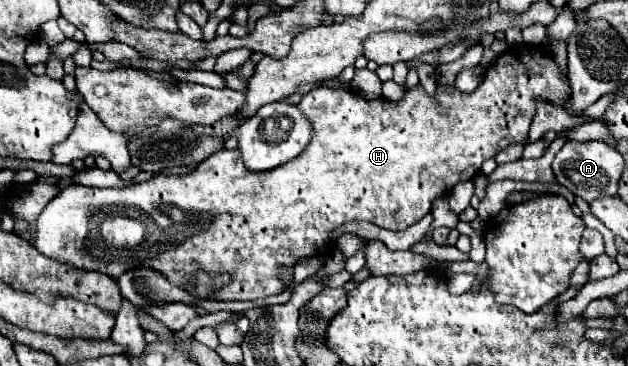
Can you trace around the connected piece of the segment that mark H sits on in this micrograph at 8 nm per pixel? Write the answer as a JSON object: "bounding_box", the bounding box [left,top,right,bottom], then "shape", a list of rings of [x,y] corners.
{"bounding_box":[32,45,570,301],"shape":[[[516,45],[516,47],[508,47],[506,53],[502,53],[496,63],[492,67],[488,67],[484,81],[478,85],[478,89],[470,95],[458,93],[456,87],[438,87],[436,97],[430,99],[422,87],[416,87],[412,91],[406,91],[404,99],[398,103],[392,103],[384,97],[380,99],[364,99],[360,93],[354,91],[342,91],[342,89],[330,89],[330,87],[320,87],[310,91],[308,95],[302,97],[302,101],[298,103],[298,109],[310,119],[312,127],[314,127],[314,141],[310,141],[306,145],[306,151],[302,151],[302,155],[298,155],[298,159],[292,159],[290,163],[284,163],[282,167],[276,167],[274,171],[264,171],[264,173],[252,173],[244,167],[240,151],[232,149],[232,151],[218,151],[214,155],[210,155],[210,159],[202,161],[198,165],[196,171],[192,171],[190,175],[158,175],[150,181],[144,183],[136,183],[136,185],[128,185],[128,187],[118,187],[118,189],[98,189],[98,187],[84,187],[84,185],[68,185],[64,187],[40,213],[38,221],[34,223],[34,235],[32,235],[32,243],[34,247],[60,263],[72,265],[76,269],[88,269],[88,271],[102,271],[104,275],[110,275],[112,279],[118,279],[122,273],[138,267],[150,267],[158,273],[162,273],[170,283],[174,283],[180,289],[186,289],[188,293],[196,289],[196,273],[202,269],[208,275],[222,275],[222,273],[230,273],[230,283],[226,283],[226,287],[218,287],[214,289],[208,299],[214,301],[256,301],[256,299],[264,299],[270,295],[278,295],[286,289],[286,281],[280,279],[280,271],[282,269],[294,269],[294,265],[300,259],[306,257],[316,257],[322,255],[326,251],[326,247],[330,247],[332,243],[332,233],[348,223],[348,221],[370,221],[382,229],[390,229],[390,231],[404,231],[410,225],[418,223],[424,215],[428,215],[428,211],[432,209],[432,203],[446,193],[452,191],[452,187],[458,181],[468,181],[474,177],[474,173],[480,173],[480,165],[486,159],[492,159],[498,151],[506,149],[512,143],[526,143],[528,137],[528,129],[532,123],[532,117],[536,113],[534,107],[534,99],[542,97],[546,101],[552,103],[560,103],[564,99],[570,97],[570,87],[568,87],[568,79],[562,75],[562,71],[558,69],[558,65],[554,63],[550,53],[540,53],[532,47],[524,45]]]}

